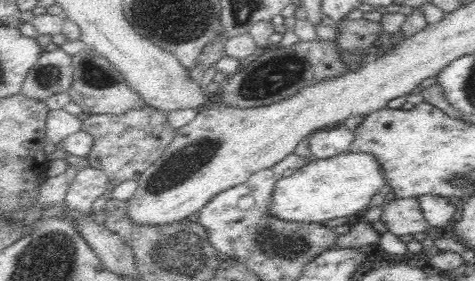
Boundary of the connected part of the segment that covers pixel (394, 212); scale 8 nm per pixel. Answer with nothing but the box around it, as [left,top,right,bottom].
[380,198,429,236]

